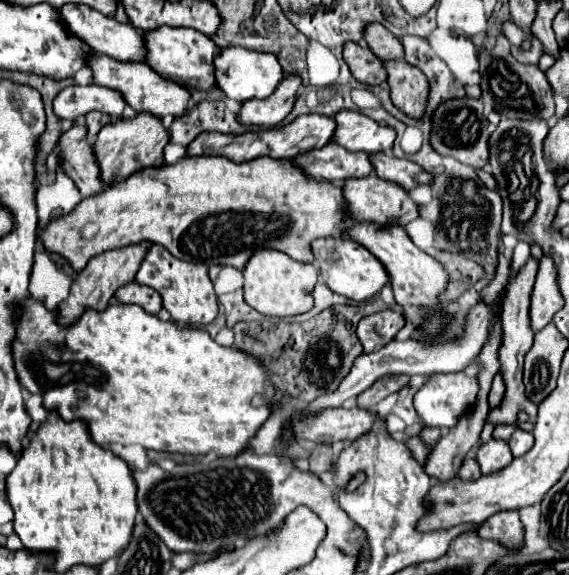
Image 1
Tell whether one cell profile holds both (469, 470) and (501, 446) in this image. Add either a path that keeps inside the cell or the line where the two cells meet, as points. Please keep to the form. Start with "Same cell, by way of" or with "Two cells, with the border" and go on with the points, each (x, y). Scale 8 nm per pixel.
Two cells, with the border (474, 455), (474, 457), (478, 460), (481, 472), (483, 474)

